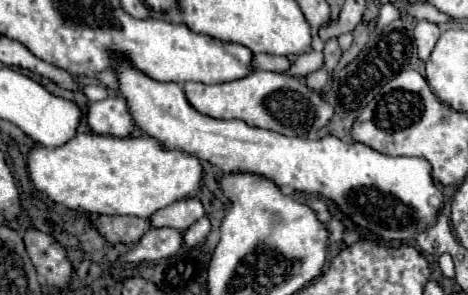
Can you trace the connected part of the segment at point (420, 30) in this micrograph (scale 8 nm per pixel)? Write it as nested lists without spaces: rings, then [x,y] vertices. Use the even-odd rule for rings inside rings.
[[[420,20],[420,22],[416,24],[416,28],[414,28],[414,42],[416,42],[416,46],[418,46],[418,56],[420,56],[422,60],[426,60],[426,58],[430,56],[434,44],[436,44],[436,40],[438,40],[438,36],[440,36],[438,24],[428,22],[428,20]]]

